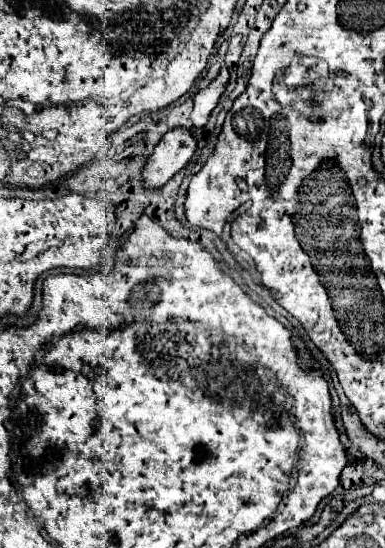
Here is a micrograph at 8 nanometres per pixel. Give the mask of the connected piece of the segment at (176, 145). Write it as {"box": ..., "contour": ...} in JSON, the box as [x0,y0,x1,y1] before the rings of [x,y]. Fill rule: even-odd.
{"box":[142,129,196,189],"contour":[[[188,129],[168,131],[142,169],[142,187],[158,189],[166,185],[192,159],[194,151],[196,139]]]}

